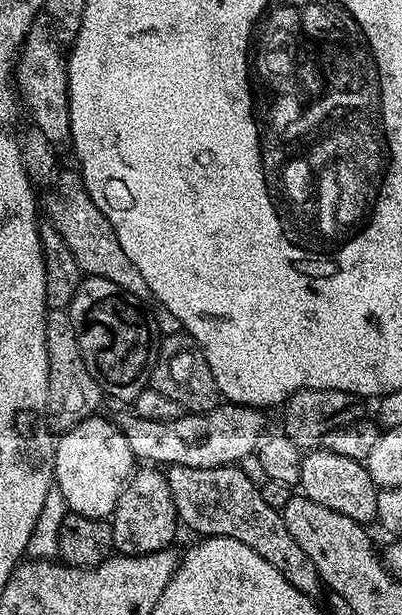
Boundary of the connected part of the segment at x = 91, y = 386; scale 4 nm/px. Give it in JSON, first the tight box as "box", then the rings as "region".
{"box":[46,309,104,435],"region":[[[52,309],[46,315],[46,346],[48,347],[48,399],[46,423],[55,434],[61,435],[67,429],[76,427],[84,419],[99,412],[98,404],[104,401],[101,387],[92,379],[80,351],[78,336],[69,312]]]}

